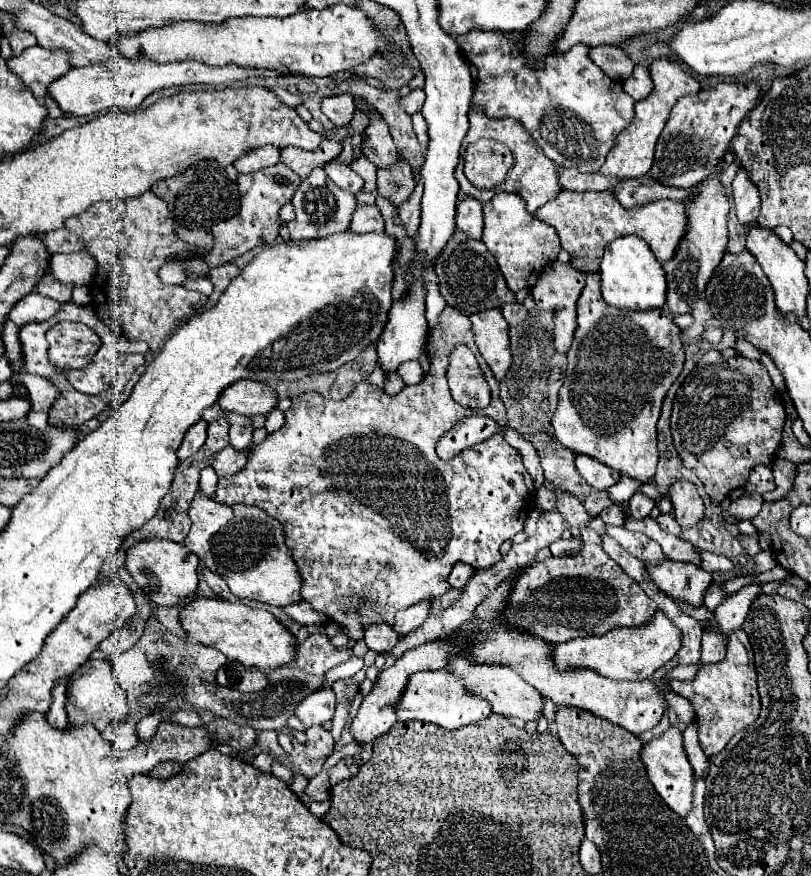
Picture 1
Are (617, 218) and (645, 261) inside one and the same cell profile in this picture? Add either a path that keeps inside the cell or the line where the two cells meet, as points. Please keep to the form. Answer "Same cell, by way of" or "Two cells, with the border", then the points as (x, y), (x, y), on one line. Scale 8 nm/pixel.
Two cells, with the border (598, 272), (604, 249), (609, 245), (609, 242), (628, 235), (635, 235), (644, 240), (655, 255), (657, 262), (662, 265)

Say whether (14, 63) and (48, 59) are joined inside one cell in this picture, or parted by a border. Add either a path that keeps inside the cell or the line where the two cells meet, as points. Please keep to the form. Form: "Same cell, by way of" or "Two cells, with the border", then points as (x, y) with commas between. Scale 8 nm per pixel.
Same cell, by way of (32, 64)

